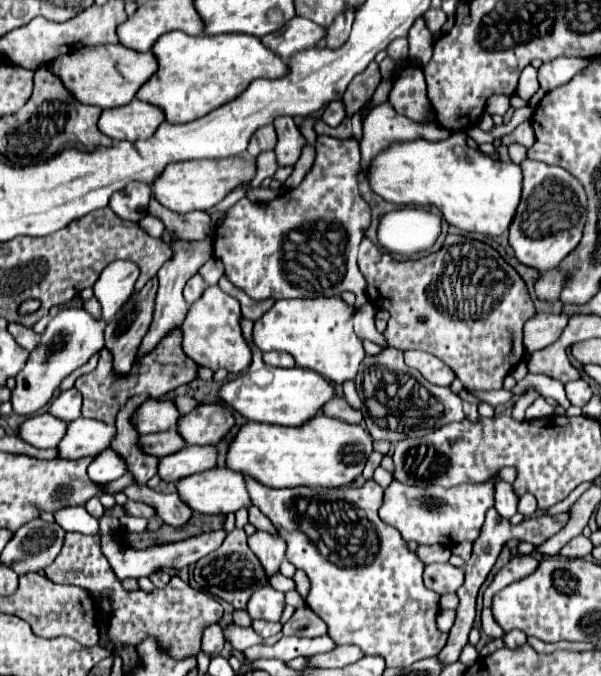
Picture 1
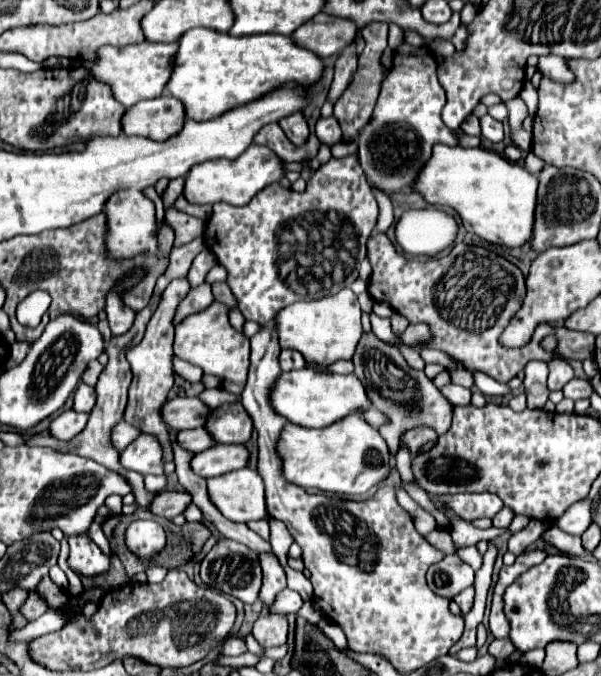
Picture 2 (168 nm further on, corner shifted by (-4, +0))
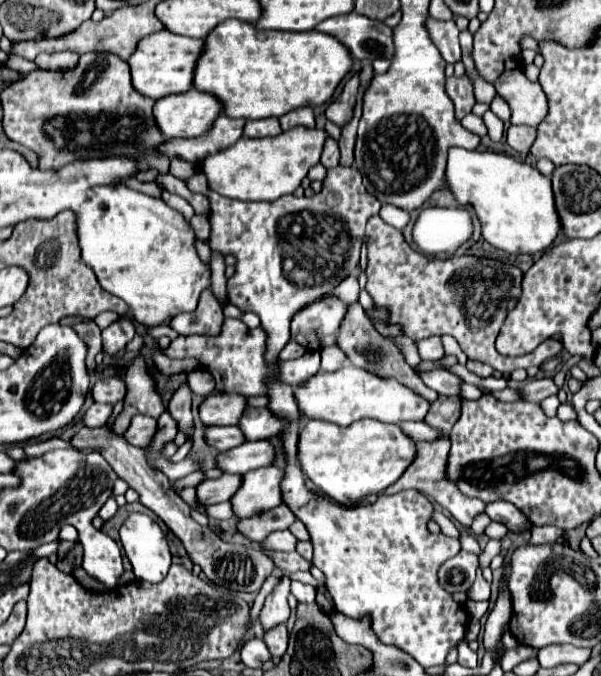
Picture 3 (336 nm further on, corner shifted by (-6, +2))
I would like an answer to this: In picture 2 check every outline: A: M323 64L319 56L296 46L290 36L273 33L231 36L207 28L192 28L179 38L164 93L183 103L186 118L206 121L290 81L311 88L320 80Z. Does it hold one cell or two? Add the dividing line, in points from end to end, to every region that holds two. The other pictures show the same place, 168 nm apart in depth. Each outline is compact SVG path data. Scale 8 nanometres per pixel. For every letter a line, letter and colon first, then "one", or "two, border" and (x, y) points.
A: one

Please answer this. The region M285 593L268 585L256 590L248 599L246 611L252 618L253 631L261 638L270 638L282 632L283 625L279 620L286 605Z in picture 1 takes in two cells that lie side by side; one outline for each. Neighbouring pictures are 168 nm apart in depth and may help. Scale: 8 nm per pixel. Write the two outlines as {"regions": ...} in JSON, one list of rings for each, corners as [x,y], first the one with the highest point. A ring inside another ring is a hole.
{"regions":[[[[271,585],[256,590],[246,603],[246,611],[252,620],[262,619],[279,622],[285,608],[285,593],[275,590]]],[[[255,619],[252,620],[252,629],[261,638],[270,638],[282,632],[283,625],[280,622],[269,622],[268,620]]]]}

